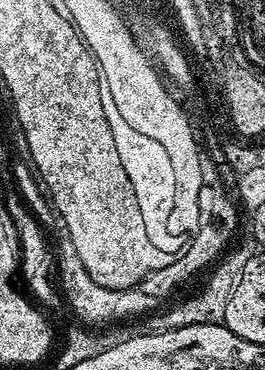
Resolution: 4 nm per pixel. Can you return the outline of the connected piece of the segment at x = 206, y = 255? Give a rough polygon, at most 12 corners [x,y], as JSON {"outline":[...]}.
{"outline":[[199,152],[199,227],[189,246],[141,280],[165,297],[230,248],[237,209],[221,173]]}

